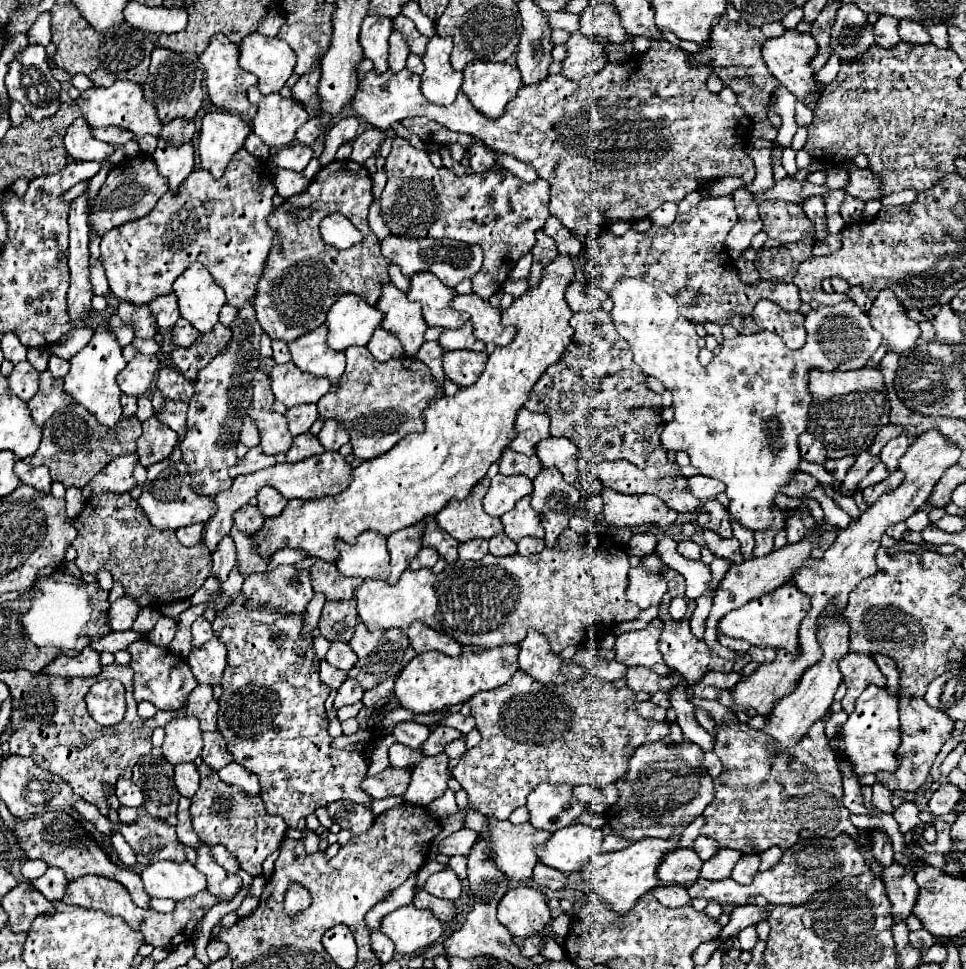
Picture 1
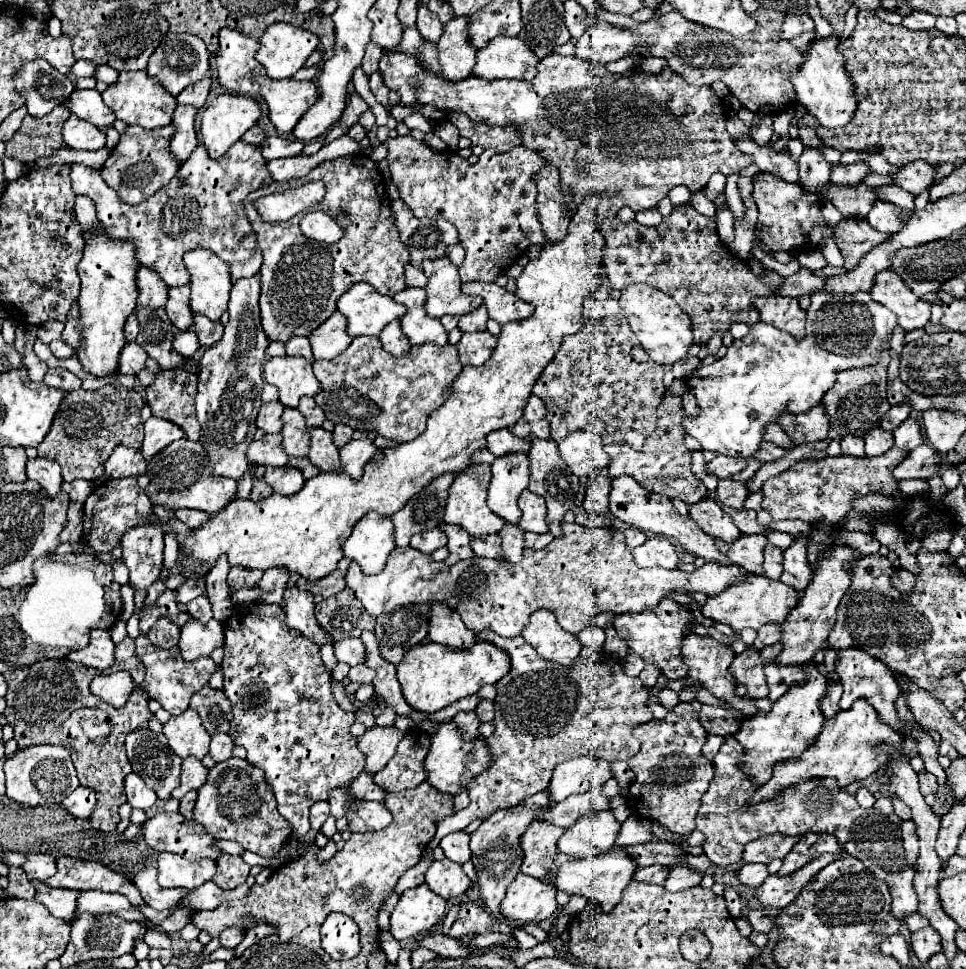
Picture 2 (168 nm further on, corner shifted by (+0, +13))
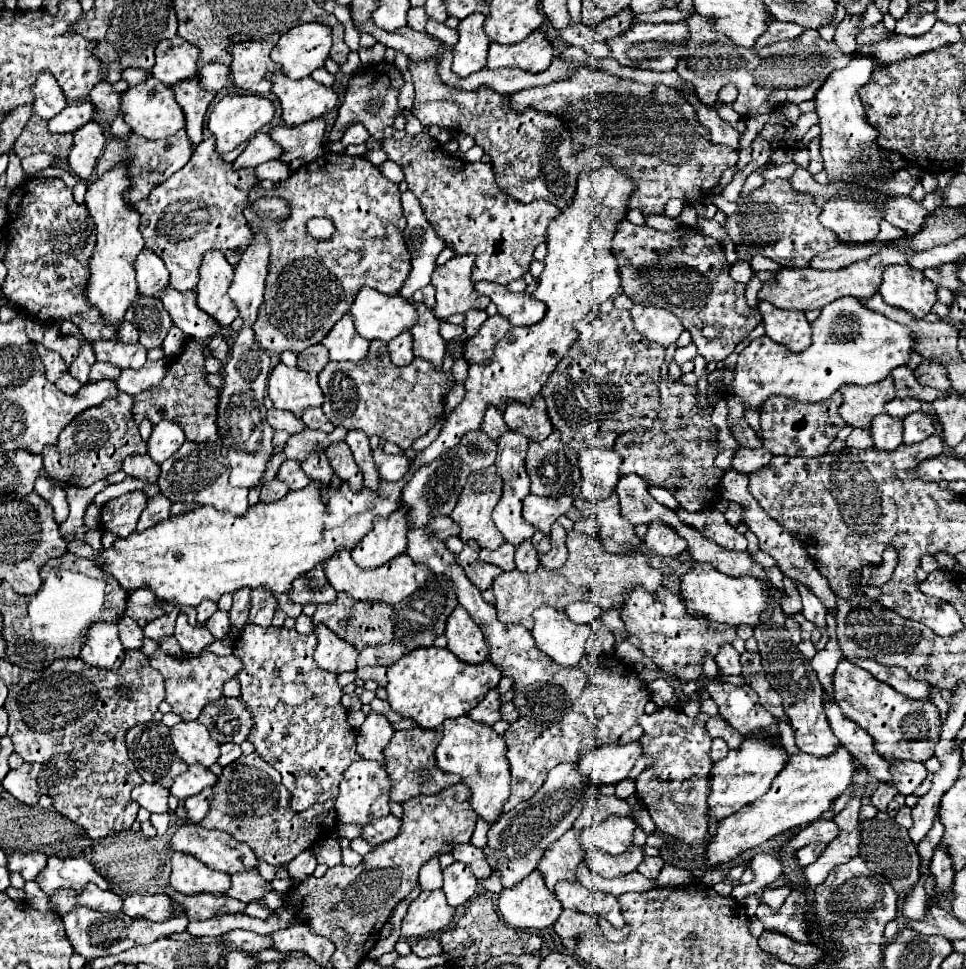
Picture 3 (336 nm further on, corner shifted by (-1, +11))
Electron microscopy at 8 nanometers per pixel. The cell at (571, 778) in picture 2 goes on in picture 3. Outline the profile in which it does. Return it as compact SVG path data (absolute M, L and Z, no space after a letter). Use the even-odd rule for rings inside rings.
M638 742L624 746L602 746L578 760L578 772L596 784L616 784L628 776L640 752Z

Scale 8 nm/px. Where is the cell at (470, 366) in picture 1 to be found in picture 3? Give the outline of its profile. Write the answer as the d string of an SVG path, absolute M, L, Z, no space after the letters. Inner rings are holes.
M500 314L486 320L486 324L478 330L474 338L468 338L462 346L462 354L468 364L484 364L490 360L494 346L504 338L504 334L510 330L510 322L502 318Z

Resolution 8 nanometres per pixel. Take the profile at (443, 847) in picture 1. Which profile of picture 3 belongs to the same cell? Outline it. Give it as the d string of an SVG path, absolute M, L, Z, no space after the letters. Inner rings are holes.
M456 844L452 848L452 856L454 856L454 860L468 864L476 878L486 878L492 874L492 868L486 864L486 860L482 856L482 850L476 848L474 844Z

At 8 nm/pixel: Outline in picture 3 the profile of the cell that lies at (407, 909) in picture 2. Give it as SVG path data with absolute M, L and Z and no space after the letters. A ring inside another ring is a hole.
M442 890L422 892L416 900L410 902L408 912L400 924L402 938L420 938L428 932L438 932L446 928L452 916L454 908L448 906Z

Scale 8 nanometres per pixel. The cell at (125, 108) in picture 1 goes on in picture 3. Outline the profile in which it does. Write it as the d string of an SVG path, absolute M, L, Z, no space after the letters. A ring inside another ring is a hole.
M148 76L144 82L130 86L126 92L120 94L120 110L124 114L124 122L140 136L146 136L148 140L166 138L172 132L178 132L184 128L184 116L182 108L178 108L178 102L174 100L174 90L164 88L160 80L154 76Z

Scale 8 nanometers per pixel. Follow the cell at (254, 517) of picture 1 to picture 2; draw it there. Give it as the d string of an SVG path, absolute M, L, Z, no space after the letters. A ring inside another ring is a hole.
M257 478L257 480L253 480L253 490L251 490L251 496L249 496L253 502L265 500L269 494L273 494L273 488L265 482L265 478Z

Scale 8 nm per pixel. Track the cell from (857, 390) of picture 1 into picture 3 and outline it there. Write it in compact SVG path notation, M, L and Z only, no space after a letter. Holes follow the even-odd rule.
M892 376L878 384L870 386L856 386L846 384L840 388L842 394L842 406L838 408L838 414L844 418L844 422L852 428L870 430L872 420L886 412L884 406L894 398L894 384Z

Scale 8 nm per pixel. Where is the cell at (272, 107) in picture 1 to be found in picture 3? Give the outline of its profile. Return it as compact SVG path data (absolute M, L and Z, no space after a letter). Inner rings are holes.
M282 72L270 76L272 92L280 100L282 120L286 126L304 124L316 116L324 116L336 106L336 92L328 86L314 82L310 76L292 80Z

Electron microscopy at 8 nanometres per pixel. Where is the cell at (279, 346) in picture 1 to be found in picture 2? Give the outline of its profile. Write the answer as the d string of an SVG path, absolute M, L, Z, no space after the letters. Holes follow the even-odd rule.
M293 336L293 338L285 344L285 348L287 348L287 354L291 354L291 356L303 356L303 358L307 358L307 360L313 360L313 352L311 352L311 346L309 346L309 340L307 340L307 338L297 338L297 336Z

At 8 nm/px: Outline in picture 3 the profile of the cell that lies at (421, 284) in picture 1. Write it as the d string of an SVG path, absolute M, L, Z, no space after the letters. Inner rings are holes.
M454 256L442 266L436 266L432 274L432 284L436 288L434 316L446 320L452 314L466 314L468 310L484 310L490 304L488 296L474 290L470 282L470 270L474 266L474 256Z

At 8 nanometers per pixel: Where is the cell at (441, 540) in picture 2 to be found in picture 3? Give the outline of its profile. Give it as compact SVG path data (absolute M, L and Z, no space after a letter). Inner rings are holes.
M436 516L426 524L426 530L436 538L436 540L448 540L452 536L458 536L458 526L448 518L448 516Z

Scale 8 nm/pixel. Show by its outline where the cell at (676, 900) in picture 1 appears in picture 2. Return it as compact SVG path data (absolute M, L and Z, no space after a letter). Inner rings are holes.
M645 866L645 868L637 868L635 870L633 880L647 882L647 884L663 884L667 874L669 874L667 866Z

